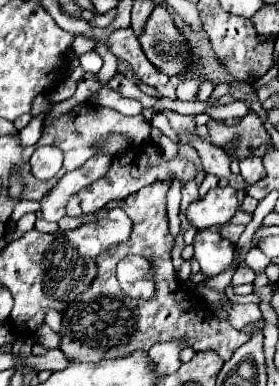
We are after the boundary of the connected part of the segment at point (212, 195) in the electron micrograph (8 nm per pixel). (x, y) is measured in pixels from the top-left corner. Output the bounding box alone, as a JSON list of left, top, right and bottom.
[187,187,237,229]

